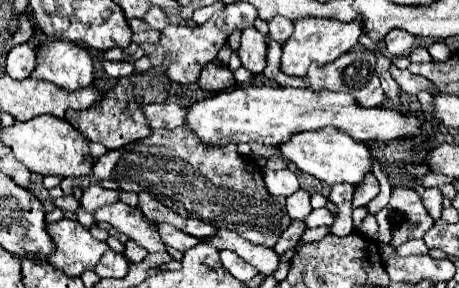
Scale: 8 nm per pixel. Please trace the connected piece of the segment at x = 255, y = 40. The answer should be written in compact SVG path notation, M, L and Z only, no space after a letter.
M245 28L243 36L241 36L239 58L241 58L241 64L249 72L253 72L253 74L263 72L263 68L265 68L265 50L267 50L265 34L261 34L257 28Z

